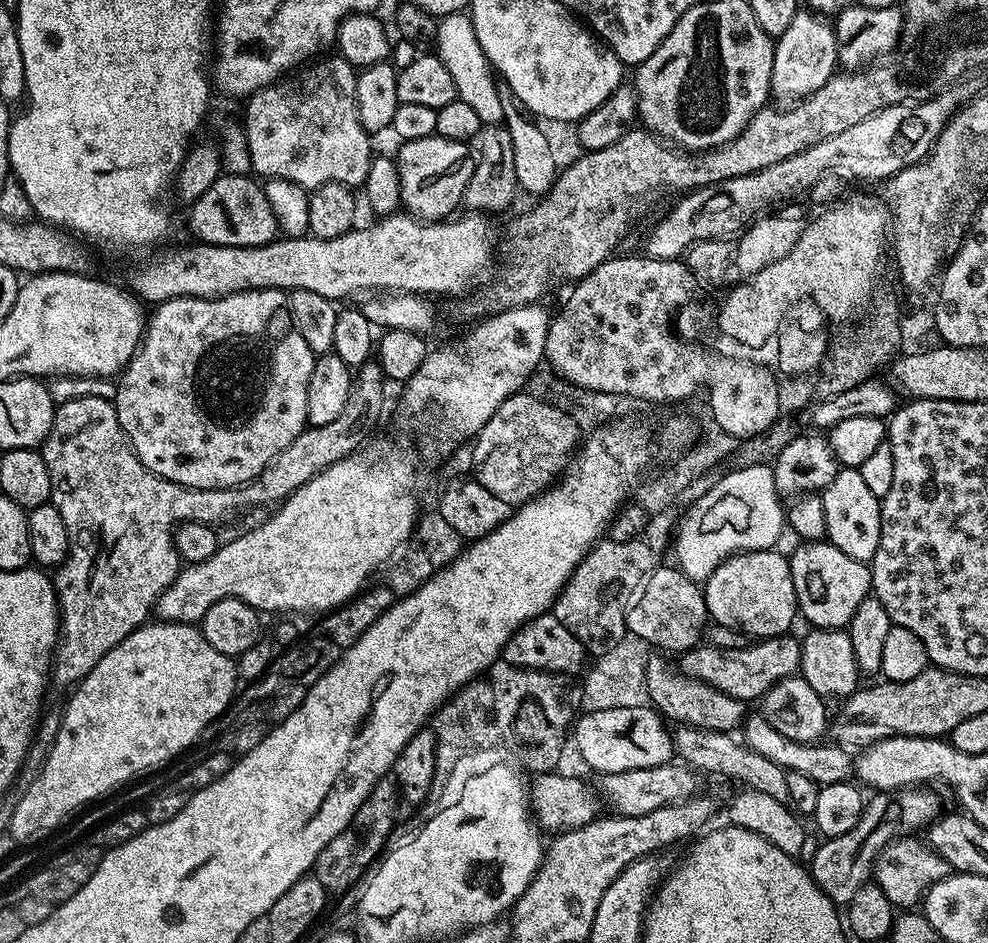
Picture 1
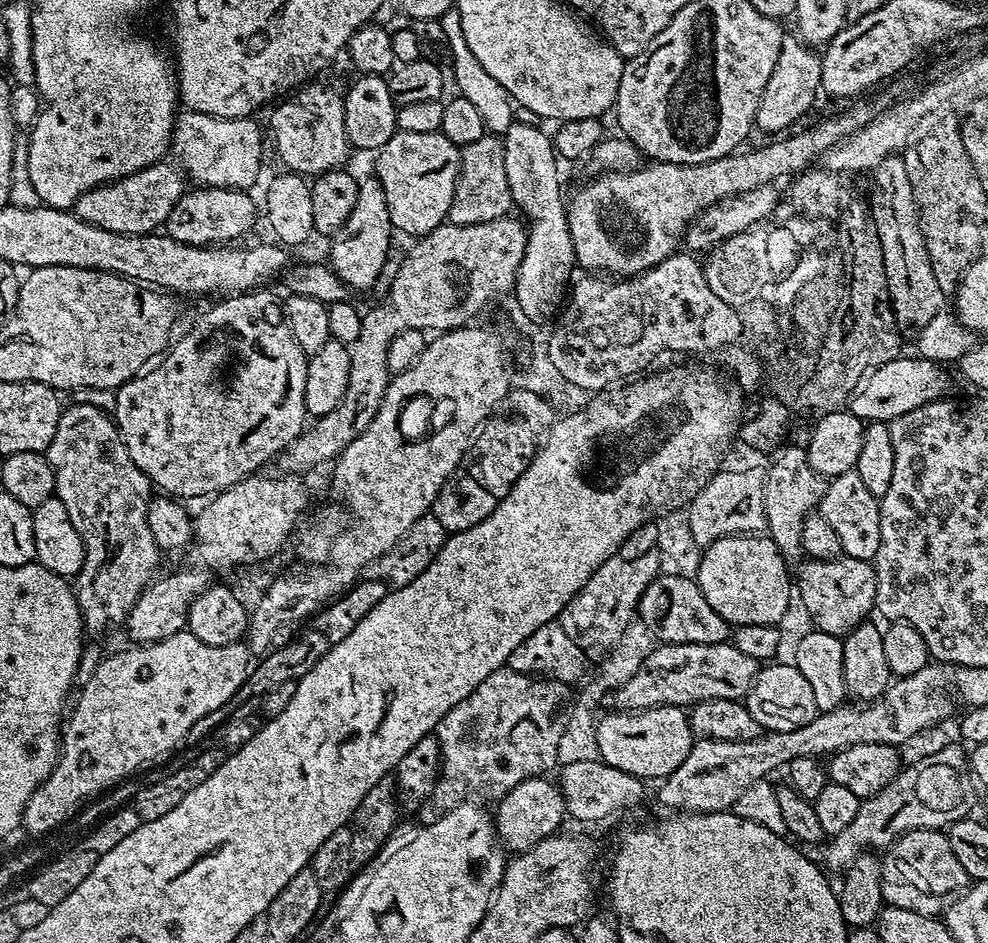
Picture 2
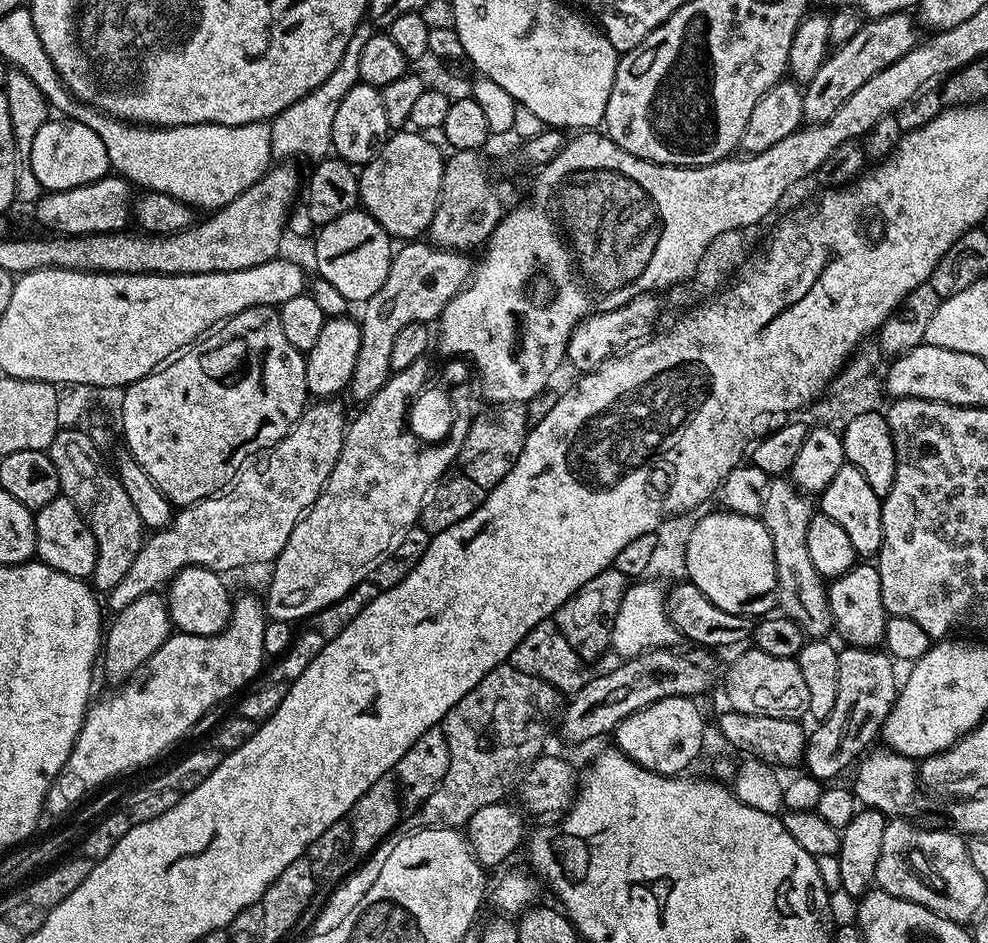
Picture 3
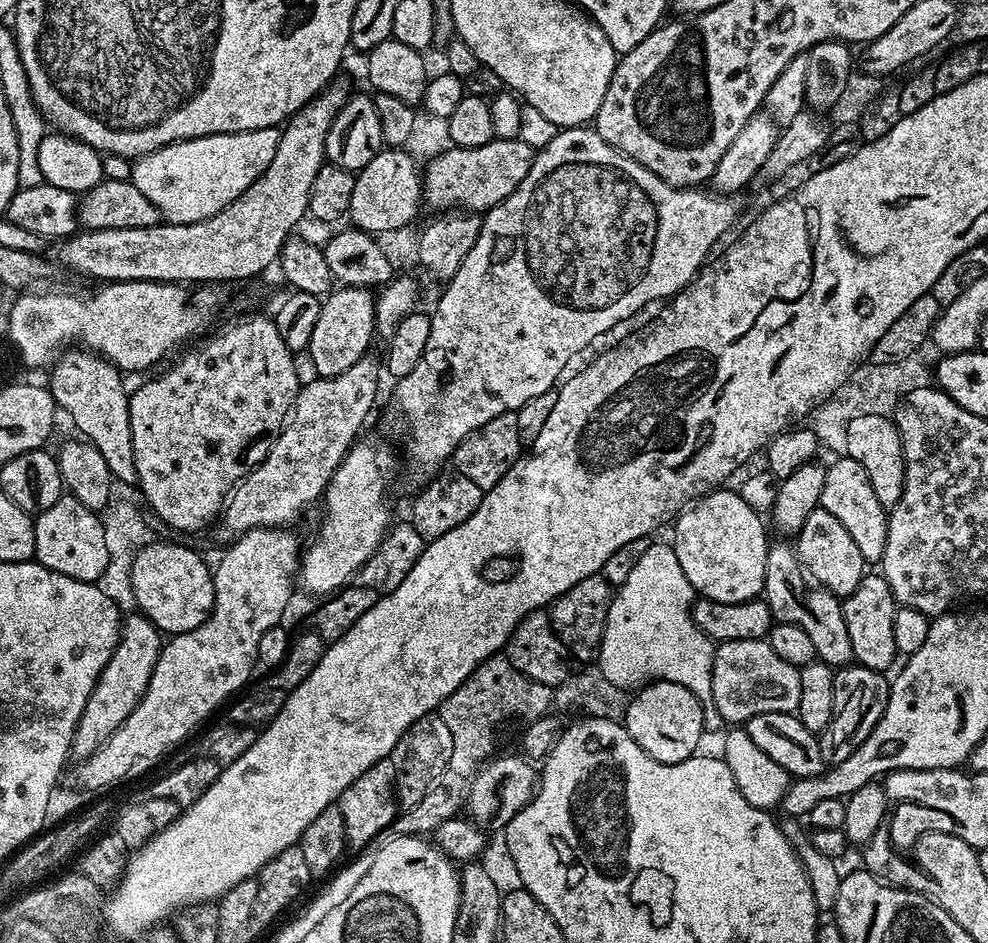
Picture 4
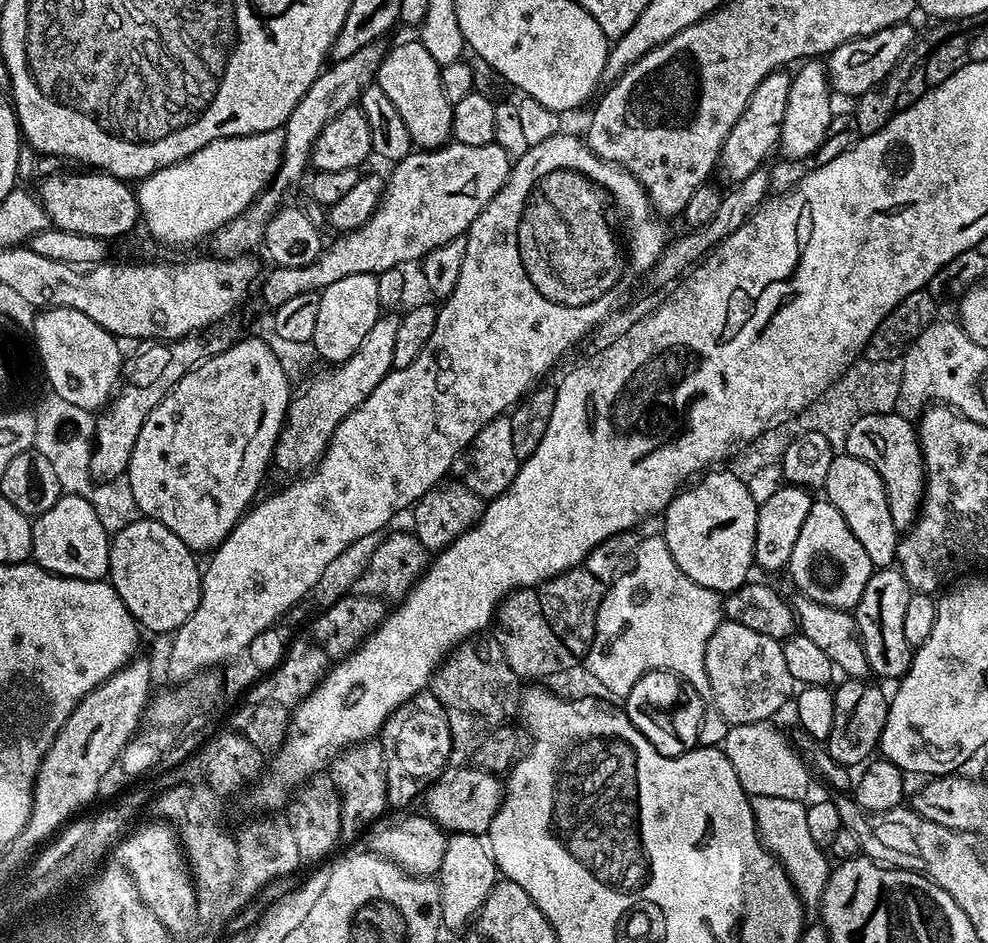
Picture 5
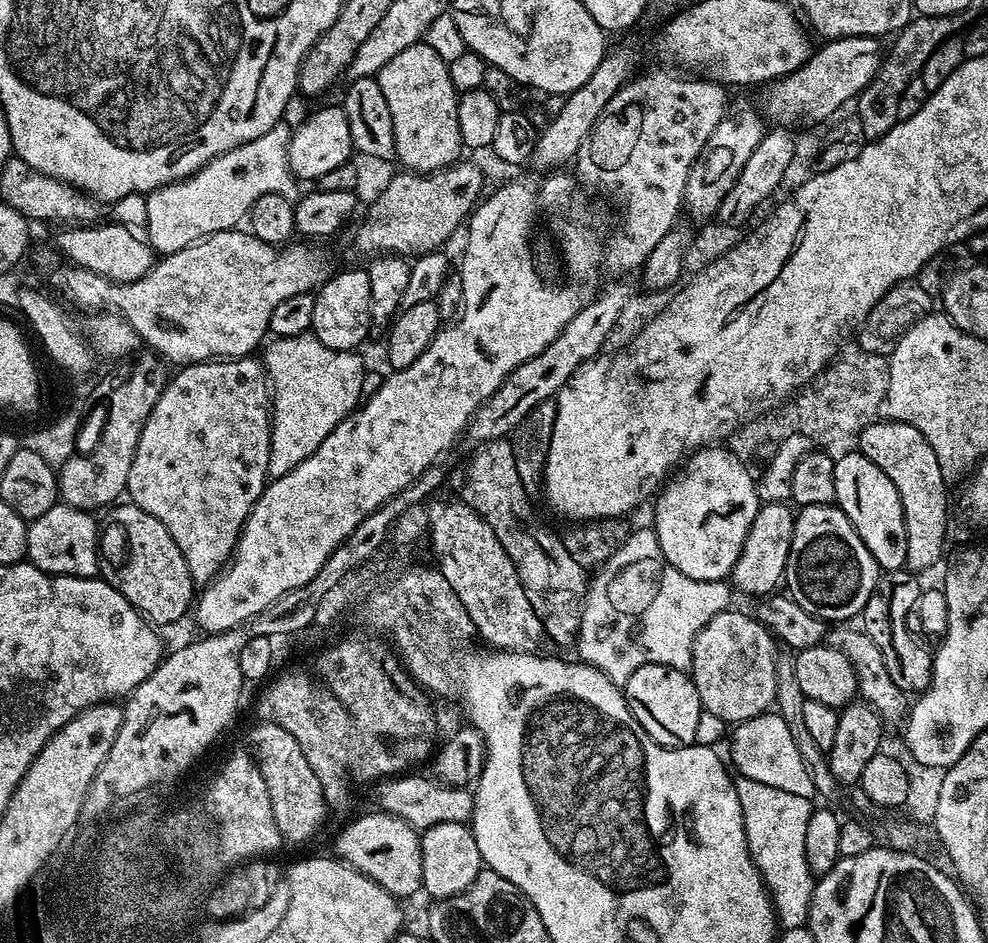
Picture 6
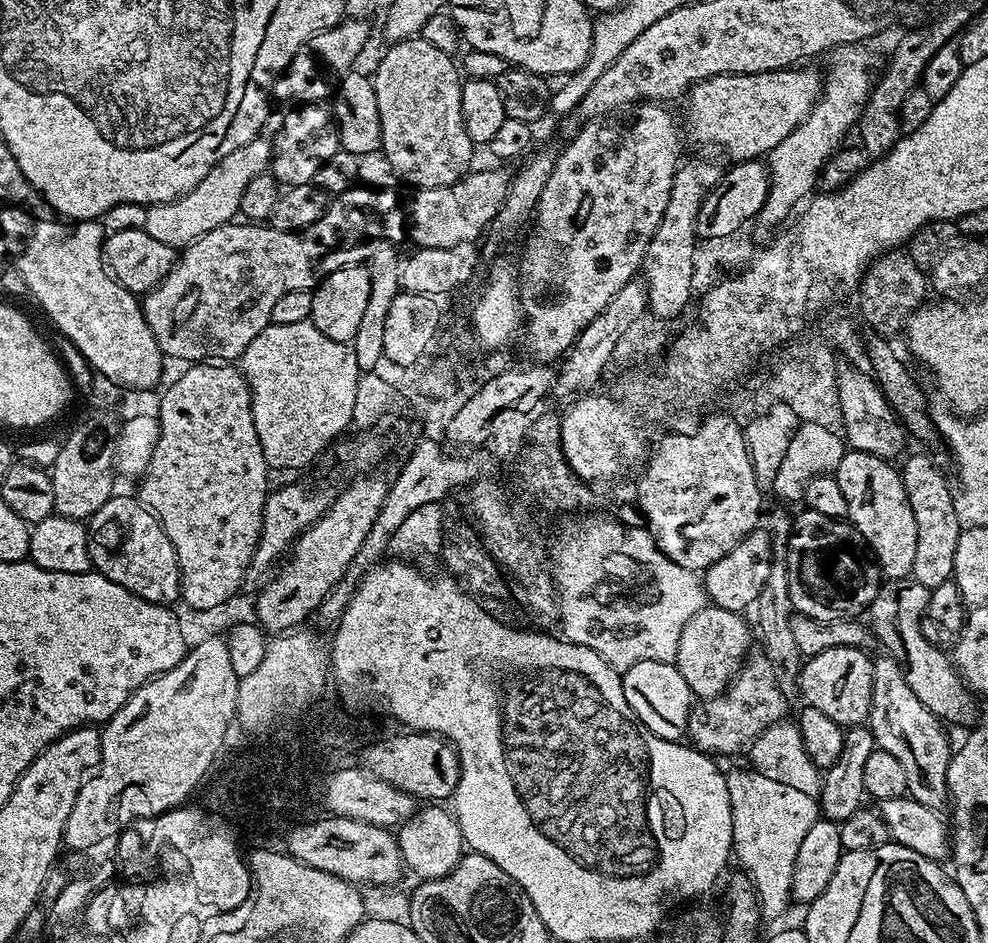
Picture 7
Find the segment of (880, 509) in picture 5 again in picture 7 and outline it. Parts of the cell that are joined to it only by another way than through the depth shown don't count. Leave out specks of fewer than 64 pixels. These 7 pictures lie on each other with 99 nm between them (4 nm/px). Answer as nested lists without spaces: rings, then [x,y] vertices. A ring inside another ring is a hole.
[[[848,450],[845,451],[842,462],[838,462],[838,470],[834,475],[838,486],[842,486],[843,496],[846,497],[847,519],[868,545],[881,577],[884,580],[906,580],[911,577],[914,566],[914,549],[918,547],[918,525],[914,523],[914,510],[910,510],[910,498],[900,477],[901,469],[894,465],[896,464],[882,457],[875,457],[874,454]]]

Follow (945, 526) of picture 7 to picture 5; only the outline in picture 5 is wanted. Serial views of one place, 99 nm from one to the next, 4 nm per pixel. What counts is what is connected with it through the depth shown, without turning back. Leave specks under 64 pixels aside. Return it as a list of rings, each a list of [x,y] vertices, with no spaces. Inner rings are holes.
[[[896,410],[888,413],[866,414],[850,424],[843,451],[874,466],[874,470],[878,470],[878,478],[882,478],[886,498],[890,502],[890,518],[894,518],[897,532],[901,534],[907,532],[916,523],[916,518],[920,514],[920,504],[924,501],[924,455],[920,449],[917,425]]]

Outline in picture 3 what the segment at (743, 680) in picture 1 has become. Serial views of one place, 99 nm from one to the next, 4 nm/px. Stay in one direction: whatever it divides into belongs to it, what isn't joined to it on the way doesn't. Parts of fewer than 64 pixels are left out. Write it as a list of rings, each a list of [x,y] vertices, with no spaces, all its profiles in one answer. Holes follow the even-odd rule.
[[[688,646],[685,652],[676,652],[675,647],[655,648],[653,652],[643,652],[640,656],[625,659],[618,670],[601,672],[593,675],[582,690],[578,690],[571,697],[572,700],[563,709],[564,721],[560,724],[560,732],[568,740],[580,744],[583,740],[592,740],[595,736],[604,736],[615,733],[616,727],[630,714],[658,702],[662,698],[674,698],[675,696],[691,696],[700,698],[700,695],[712,684],[712,675],[716,672],[716,664],[712,661],[713,653],[709,649],[699,646]]]

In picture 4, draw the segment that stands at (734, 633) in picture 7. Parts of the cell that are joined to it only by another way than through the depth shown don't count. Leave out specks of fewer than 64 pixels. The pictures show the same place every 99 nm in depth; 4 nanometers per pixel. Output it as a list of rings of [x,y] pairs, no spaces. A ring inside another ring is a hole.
[[[767,639],[723,641],[715,645],[712,654],[712,699],[710,704],[711,707],[716,707],[716,712],[722,719],[729,720],[729,725],[743,725],[746,720],[754,718],[755,715],[769,714],[770,711],[795,713],[796,707],[798,706],[798,694],[802,694],[802,686],[800,685],[800,669],[796,668],[790,662],[782,662],[782,658],[778,658],[778,654],[774,654],[774,650],[770,650]]]

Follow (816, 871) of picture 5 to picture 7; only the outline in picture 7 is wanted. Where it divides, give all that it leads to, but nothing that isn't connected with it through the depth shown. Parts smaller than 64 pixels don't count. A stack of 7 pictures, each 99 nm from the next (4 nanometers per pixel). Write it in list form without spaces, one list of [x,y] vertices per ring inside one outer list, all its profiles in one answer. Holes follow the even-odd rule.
[[[748,768],[729,771],[726,778],[733,853],[756,891],[761,921],[768,924],[782,917],[788,904],[791,905],[795,859],[807,831],[820,818],[819,801]]]

